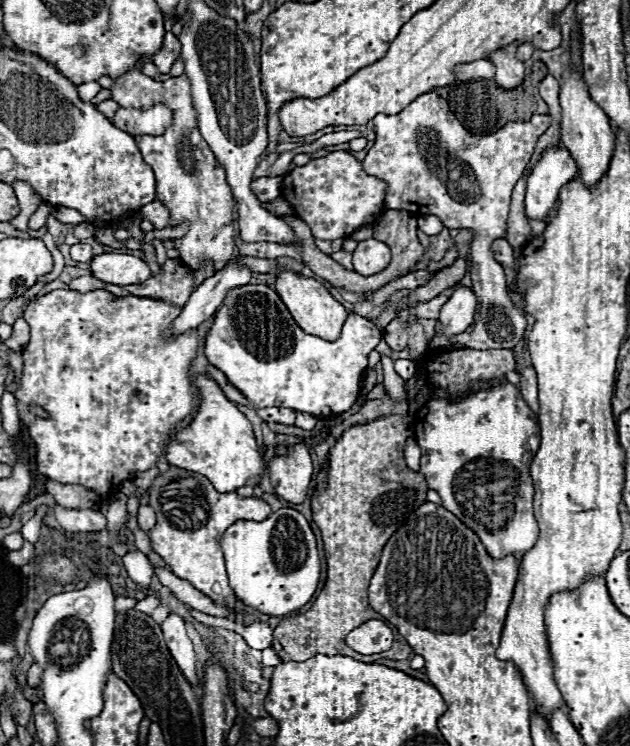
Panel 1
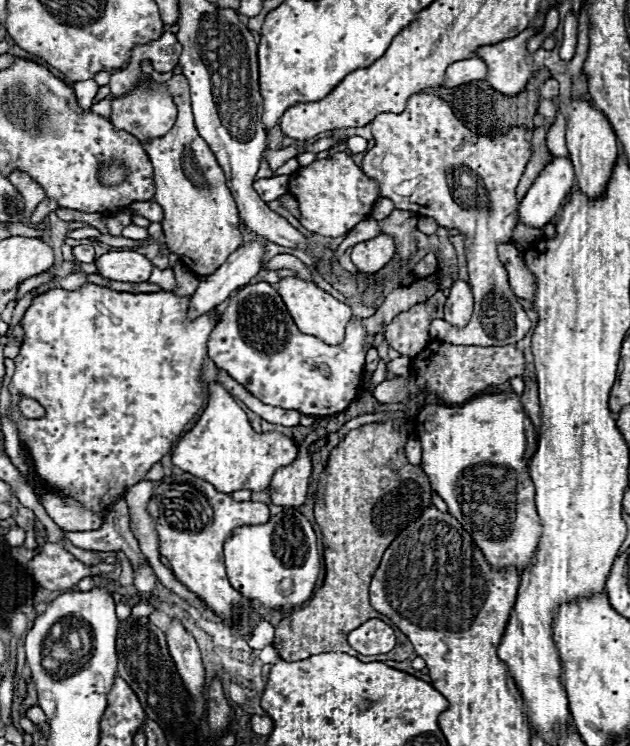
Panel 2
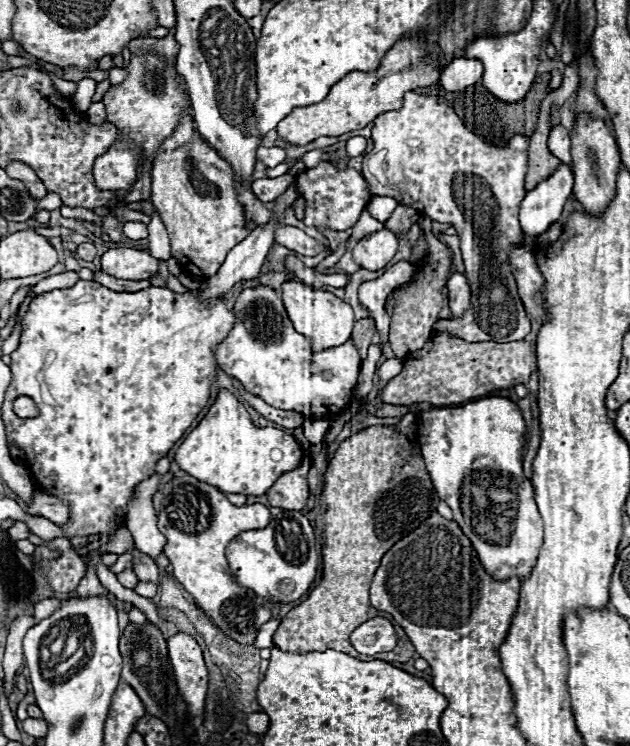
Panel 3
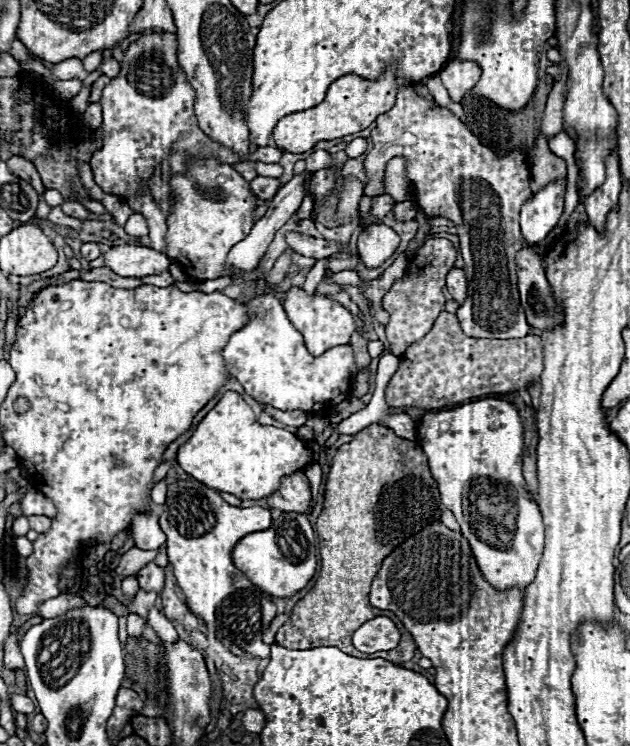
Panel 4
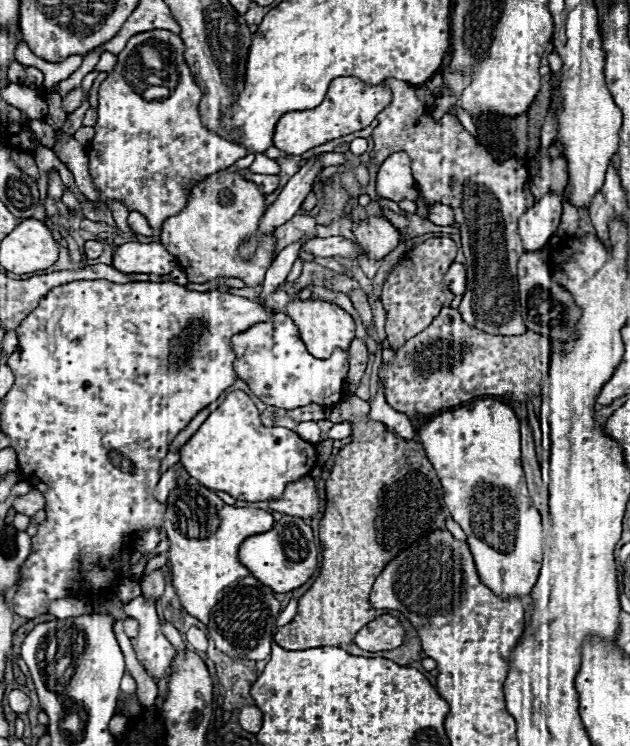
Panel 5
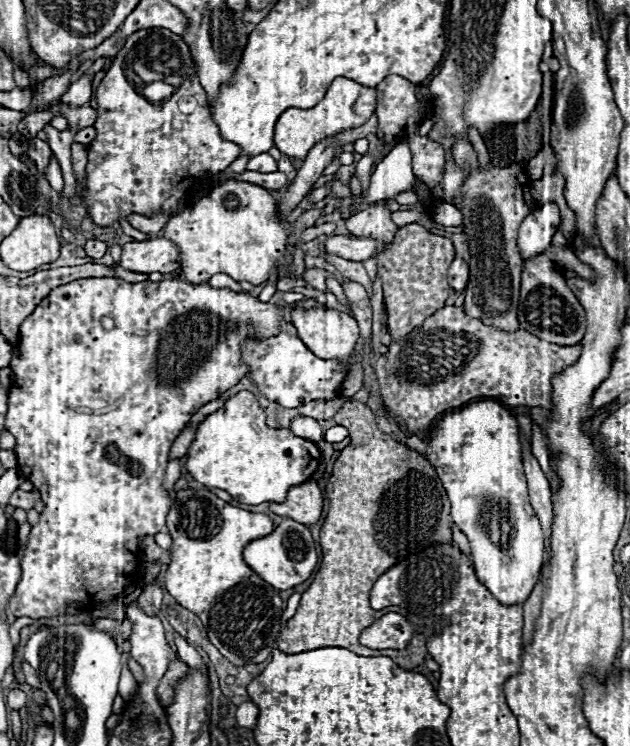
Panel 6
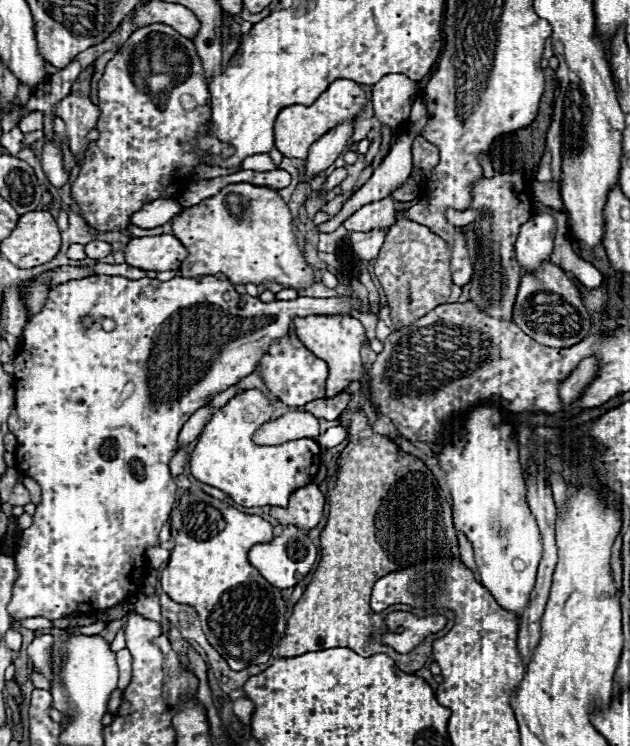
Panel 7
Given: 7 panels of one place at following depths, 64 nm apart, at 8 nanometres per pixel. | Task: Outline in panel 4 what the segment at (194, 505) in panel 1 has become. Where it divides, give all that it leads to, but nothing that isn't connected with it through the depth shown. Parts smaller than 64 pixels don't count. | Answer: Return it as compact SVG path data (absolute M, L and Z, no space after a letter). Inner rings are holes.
M194 478L176 480L168 486L164 514L160 514L160 528L168 536L168 558L190 610L208 624L216 624L216 630L220 630L218 634L226 640L258 658L270 656L270 646L262 642L262 632L276 616L276 606L268 594L260 592L234 568L230 552L242 536L266 530L270 528L270 522L268 508L230 506L216 490Z

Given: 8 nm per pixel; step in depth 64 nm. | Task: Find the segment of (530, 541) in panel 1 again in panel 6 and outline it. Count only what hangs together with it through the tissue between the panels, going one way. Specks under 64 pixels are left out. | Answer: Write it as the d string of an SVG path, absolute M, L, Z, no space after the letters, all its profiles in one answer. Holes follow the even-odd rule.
M490 399L474 401L464 410L446 414L436 426L432 426L426 438L426 458L436 468L452 506L454 524L468 536L470 550L476 566L478 580L506 606L522 604L538 582L542 558L544 558L544 534L536 512L528 502L526 478L520 458L518 422L510 410Z

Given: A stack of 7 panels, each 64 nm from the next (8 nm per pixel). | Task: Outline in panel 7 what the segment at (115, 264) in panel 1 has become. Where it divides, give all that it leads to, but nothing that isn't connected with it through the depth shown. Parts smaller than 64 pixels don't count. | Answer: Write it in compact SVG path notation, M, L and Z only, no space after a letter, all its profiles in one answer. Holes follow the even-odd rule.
M172 234L132 238L124 248L126 264L144 272L178 270L186 256L186 248Z

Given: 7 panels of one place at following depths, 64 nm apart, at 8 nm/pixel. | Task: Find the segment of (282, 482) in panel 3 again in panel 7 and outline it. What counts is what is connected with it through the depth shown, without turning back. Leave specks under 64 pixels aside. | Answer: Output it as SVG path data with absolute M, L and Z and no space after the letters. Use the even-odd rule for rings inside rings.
M308 484L298 488L290 496L290 504L286 508L272 506L270 516L274 516L282 526L294 524L298 528L310 530L322 520L324 510L324 496L316 484Z

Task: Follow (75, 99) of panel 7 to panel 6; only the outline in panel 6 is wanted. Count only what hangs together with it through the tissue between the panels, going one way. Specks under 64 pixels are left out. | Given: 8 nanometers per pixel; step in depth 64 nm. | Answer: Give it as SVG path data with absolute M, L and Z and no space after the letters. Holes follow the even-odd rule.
M60 104L60 106L54 106L52 112L54 112L54 114L58 114L58 112L64 114L64 116L68 118L68 124L76 126L78 130L88 128L88 126L94 126L94 122L96 122L96 110L90 108L88 104L78 106L78 108L70 108L70 106L66 106L66 104Z

